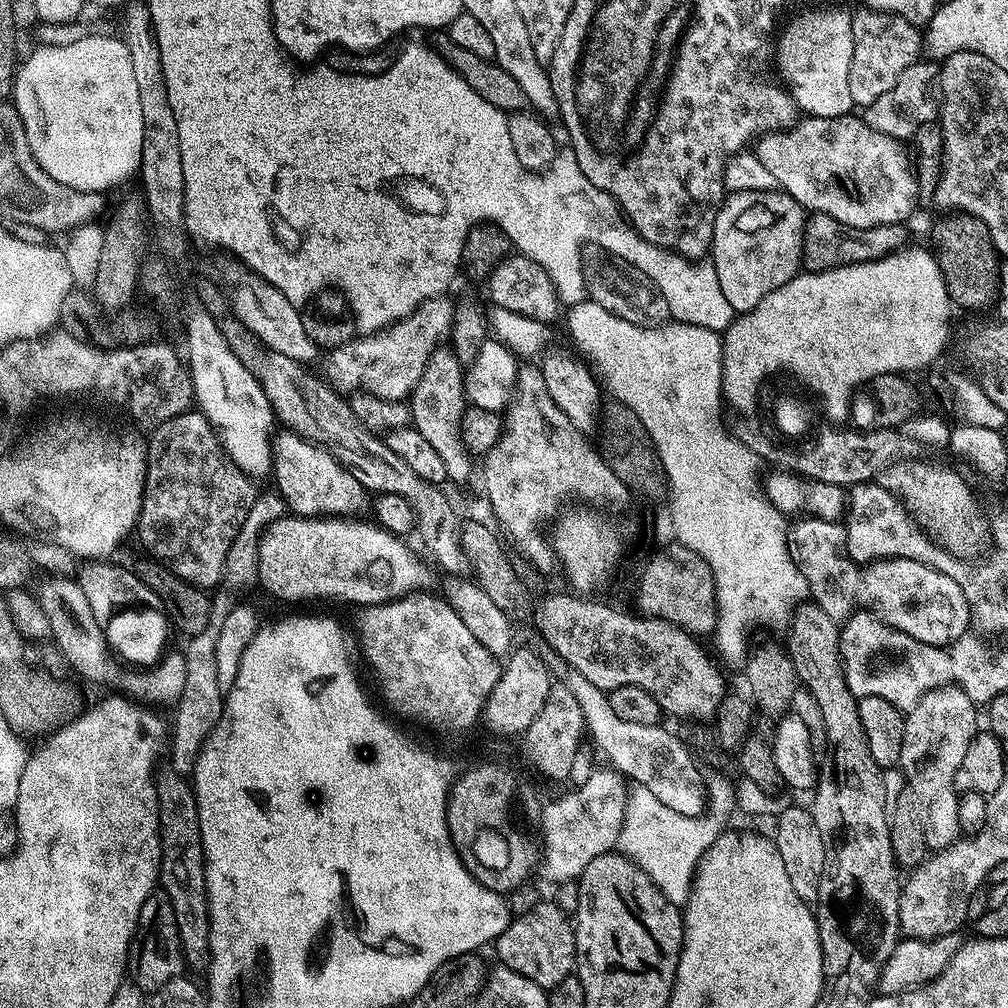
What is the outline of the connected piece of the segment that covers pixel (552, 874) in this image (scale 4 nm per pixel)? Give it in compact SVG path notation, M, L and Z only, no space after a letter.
M604 766L594 771L574 792L543 805L540 872L550 883L579 879L594 858L617 847L630 795L626 786L628 784L624 776L610 766Z

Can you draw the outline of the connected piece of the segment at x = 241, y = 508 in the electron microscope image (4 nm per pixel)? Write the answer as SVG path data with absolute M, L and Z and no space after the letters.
M189 410L178 414L178 418L162 422L151 429L149 436L152 437L146 440L144 488L135 531L140 532L140 540L148 547L149 557L163 562L189 584L216 584L220 576L222 580L225 575L230 546L238 538L242 522L246 522L246 514L250 514L250 506L254 506L258 488L252 485L253 477L231 460L220 441L219 431L199 410Z

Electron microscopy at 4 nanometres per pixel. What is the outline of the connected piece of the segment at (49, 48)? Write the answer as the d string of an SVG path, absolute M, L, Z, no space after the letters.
M80 36L69 44L48 44L45 48L36 48L28 57L19 61L15 70L15 80L12 84L10 95L11 103L20 116L20 122L24 127L26 142L32 151L32 157L54 178L54 182L70 186L79 192L107 193L107 188L116 188L124 184L128 179L135 177L140 171L140 159L142 158L142 109L138 102L138 85L134 78L134 66L130 62L130 47L124 44L116 36Z

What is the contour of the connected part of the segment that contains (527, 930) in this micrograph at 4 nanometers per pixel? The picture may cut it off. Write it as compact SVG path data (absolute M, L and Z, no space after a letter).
M555 902L536 904L521 916L519 913L496 939L495 948L503 967L522 974L522 978L530 978L530 982L545 990L573 975L576 967L576 930L569 913L563 912Z

